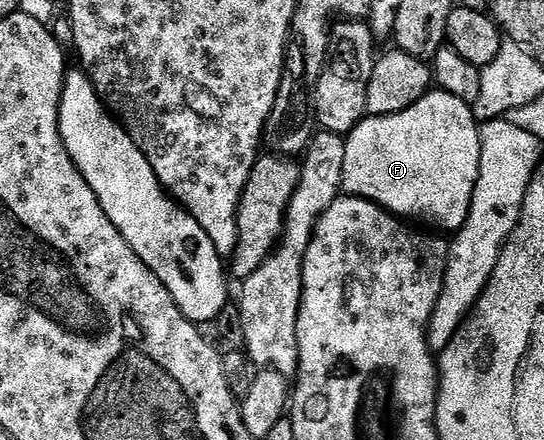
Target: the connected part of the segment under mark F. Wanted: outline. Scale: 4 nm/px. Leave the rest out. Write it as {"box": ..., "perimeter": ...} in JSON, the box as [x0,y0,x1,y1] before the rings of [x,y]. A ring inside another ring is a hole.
{"box":[342,91,481,231],"perimeter":[[[430,91],[419,103],[395,115],[366,115],[345,137],[342,190],[350,197],[362,197],[382,205],[388,213],[414,222],[426,221],[437,231],[456,231],[463,227],[471,211],[475,179],[479,179],[481,131],[470,105],[455,95]]]}

